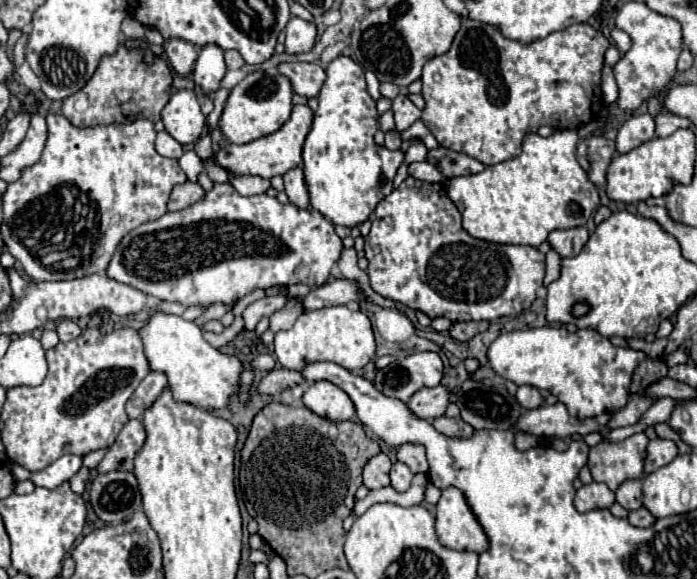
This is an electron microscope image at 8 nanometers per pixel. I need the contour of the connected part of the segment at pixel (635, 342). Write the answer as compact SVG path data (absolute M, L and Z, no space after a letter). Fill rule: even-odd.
M667 338L656 339L653 342L642 341L642 339L628 339L630 347L636 351L644 351L650 358L660 357L667 345Z

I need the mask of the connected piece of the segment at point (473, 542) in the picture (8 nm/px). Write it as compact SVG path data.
M456 487L444 489L436 503L436 535L444 547L456 551L482 553L488 547L484 529Z

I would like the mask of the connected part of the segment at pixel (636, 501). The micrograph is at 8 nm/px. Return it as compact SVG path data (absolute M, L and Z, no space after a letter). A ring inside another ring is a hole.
M630 479L630 481L624 481L618 489L616 489L616 501L628 509L628 511L634 511L634 509L640 509L642 507L642 481L640 479Z

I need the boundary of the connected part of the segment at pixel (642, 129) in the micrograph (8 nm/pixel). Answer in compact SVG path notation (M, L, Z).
M650 113L630 117L620 129L616 137L616 153L628 153L638 145L654 139L654 119Z

